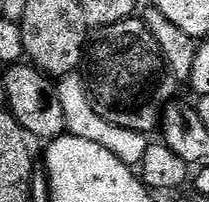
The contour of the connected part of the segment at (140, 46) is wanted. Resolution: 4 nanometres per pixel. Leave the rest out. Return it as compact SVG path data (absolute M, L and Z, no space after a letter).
M138 16L126 17L112 25L106 25L90 34L85 50L82 76L85 78L87 95L95 102L97 115L144 135L158 130L165 108L163 84L168 84L167 65L163 62L157 39L145 27Z

